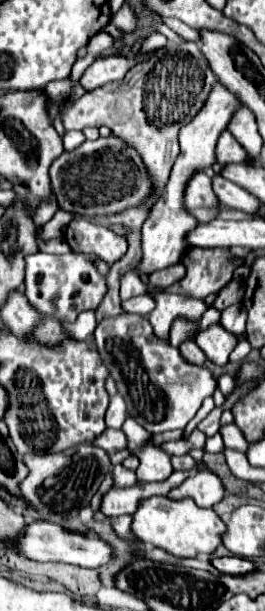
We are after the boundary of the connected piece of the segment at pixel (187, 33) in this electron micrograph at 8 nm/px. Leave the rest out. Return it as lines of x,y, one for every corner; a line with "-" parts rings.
161,19
167,27
171,27
181,39
185,39
185,41
195,41
195,43
199,43
199,35
197,35
197,31
193,29
193,27
189,27
189,25
185,25
183,21
177,21
177,19

